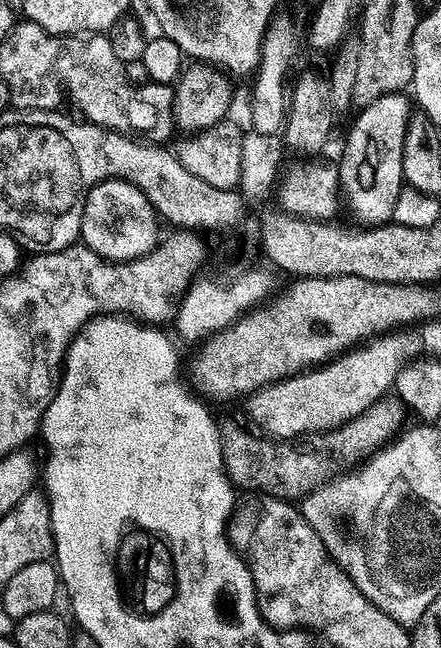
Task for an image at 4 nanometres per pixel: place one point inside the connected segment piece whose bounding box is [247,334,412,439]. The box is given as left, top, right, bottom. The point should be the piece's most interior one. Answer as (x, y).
(324, 398)

